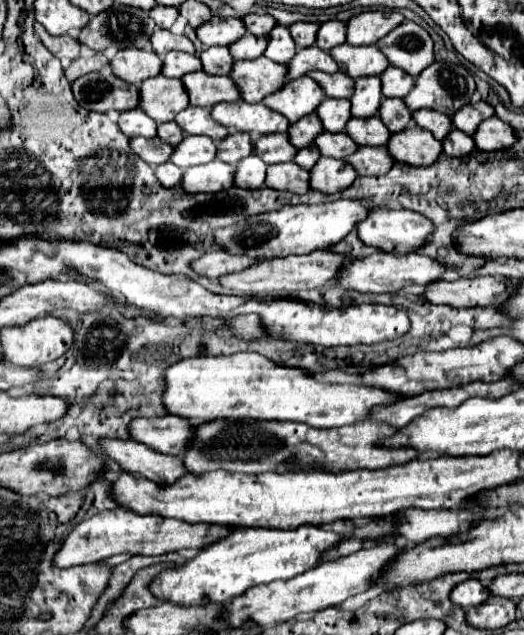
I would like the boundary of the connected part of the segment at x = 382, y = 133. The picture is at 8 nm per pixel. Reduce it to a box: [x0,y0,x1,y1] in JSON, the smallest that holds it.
[346,117,390,145]

